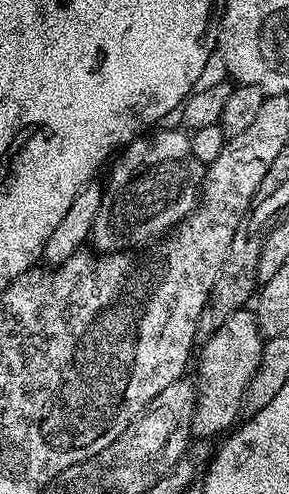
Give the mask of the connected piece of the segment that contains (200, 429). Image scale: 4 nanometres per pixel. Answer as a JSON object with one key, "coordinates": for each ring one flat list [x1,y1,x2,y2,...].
{"coordinates":[[249,308,227,316,220,328,204,339,202,346,205,347,202,350,200,347,196,359,197,407,191,420,191,435,194,439,213,438,221,433,224,435,238,425,251,376,255,376,255,368,259,368,262,345,263,335,257,326,257,315]]}

